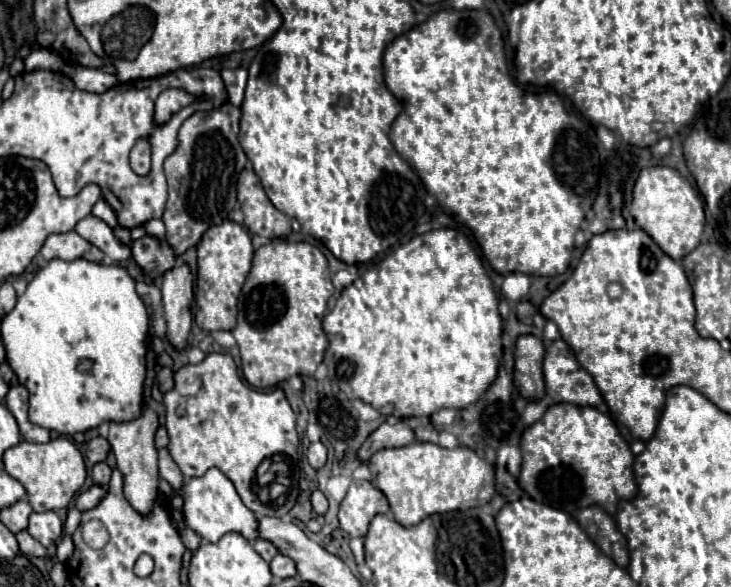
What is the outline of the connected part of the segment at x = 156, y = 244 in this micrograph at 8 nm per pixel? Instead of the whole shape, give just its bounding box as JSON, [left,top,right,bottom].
[132,235,176,281]

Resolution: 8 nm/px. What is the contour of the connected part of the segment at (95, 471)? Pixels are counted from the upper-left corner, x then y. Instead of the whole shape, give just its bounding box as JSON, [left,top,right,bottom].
[92,463,112,485]

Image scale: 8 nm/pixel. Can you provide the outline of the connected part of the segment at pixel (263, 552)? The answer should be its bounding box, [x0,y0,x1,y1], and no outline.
[252,539,278,561]

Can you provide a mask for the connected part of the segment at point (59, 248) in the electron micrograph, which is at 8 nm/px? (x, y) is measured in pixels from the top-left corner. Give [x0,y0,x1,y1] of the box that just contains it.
[40,231,104,263]

